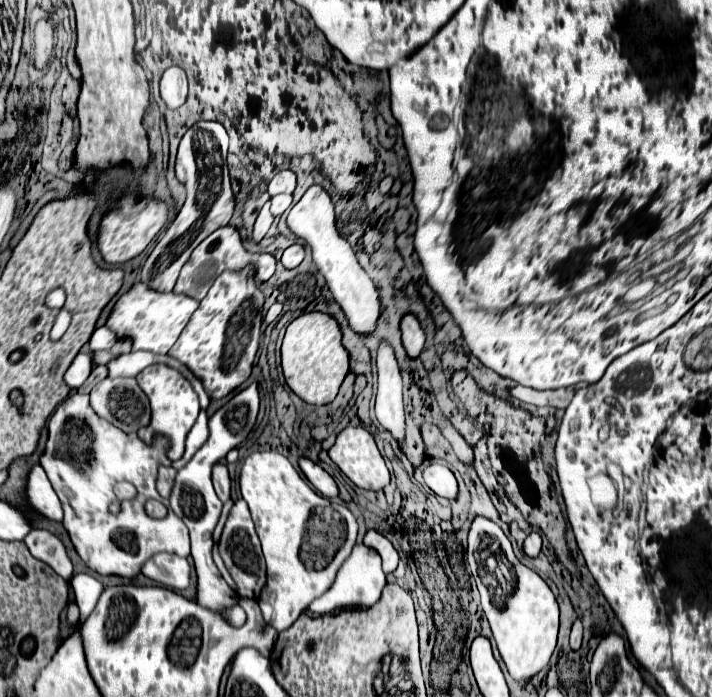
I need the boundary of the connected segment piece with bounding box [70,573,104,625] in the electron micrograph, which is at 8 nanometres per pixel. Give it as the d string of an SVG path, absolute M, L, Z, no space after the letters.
M76 573L70 581L74 593L76 593L76 603L80 607L80 625L84 623L84 619L92 613L92 609L96 607L102 591L104 591L104 585L94 579L92 575L88 573Z

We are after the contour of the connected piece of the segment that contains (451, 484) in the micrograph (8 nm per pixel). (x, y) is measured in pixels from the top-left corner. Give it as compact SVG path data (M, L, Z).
M438 463L438 467L428 467L424 471L424 483L440 497L454 499L458 495L458 481L454 473L442 463Z

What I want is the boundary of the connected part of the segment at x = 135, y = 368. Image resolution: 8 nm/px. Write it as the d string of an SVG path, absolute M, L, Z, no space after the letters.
M130 351L130 353L124 353L124 355L114 355L106 363L106 369L108 369L108 377L136 377L142 369L146 369L146 367L150 367L154 363L168 363L170 367L176 367L192 383L202 383L178 359L174 359L170 355L154 355L150 351Z

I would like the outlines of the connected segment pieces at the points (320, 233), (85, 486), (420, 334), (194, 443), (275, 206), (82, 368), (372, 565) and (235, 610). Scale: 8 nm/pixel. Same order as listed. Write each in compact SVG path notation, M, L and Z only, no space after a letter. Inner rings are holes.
M312 185L302 195L302 199L288 211L288 227L292 229L292 233L296 237L304 239L312 247L314 263L318 265L320 273L324 275L334 299L346 313L350 327L356 333L370 333L380 315L378 291L376 291L372 279L368 277L368 273L358 263L356 253L350 247L350 243L340 235L340 231L336 227L334 203L322 185Z
M72 393L52 413L48 421L48 443L44 455L40 457L40 465L62 501L62 523L72 539L72 545L92 571L100 575L118 575L130 579L136 577L142 565L160 551L176 553L180 557L190 555L186 525L168 507L168 499L162 499L156 491L158 467L170 465L166 447L168 441L164 437L158 437L154 445L146 445L138 439L138 435L124 435L124 431L112 427L112 423L100 419L92 411L88 395ZM80 449L86 453L82 455ZM118 481L130 481L138 493L134 499L122 501L122 509L112 515L108 507L116 499L114 483ZM148 499L162 501L168 507L168 515L164 519L148 517L144 513L144 503Z
M406 313L402 317L400 331L402 331L402 343L404 343L406 351L408 351L408 355L410 357L418 357L422 347L424 347L424 329L420 327L416 315Z
M198 415L194 427L190 429L190 433L188 433L188 437L186 437L186 453L182 455L181 459L174 461L172 467L176 467L176 470L180 469L180 467L184 467L184 465L190 461L190 457L195 455L196 451L198 451L200 443L204 443L206 437L208 437L208 415Z
M274 195L270 201L272 201L272 213L280 217L292 205L292 195Z
M78 353L76 359L72 361L70 369L64 375L64 381L70 385L70 389L78 389L90 375L90 357L84 353Z
M358 543L354 545L350 557L342 563L332 587L324 591L318 599L314 599L308 609L314 615L324 615L324 613L334 613L336 609L344 609L344 607L372 607L380 599L384 585L386 585L386 575L382 571L382 561L380 561L378 551Z
M239 604L223 610L222 616L234 627L241 627L246 622L246 613Z

